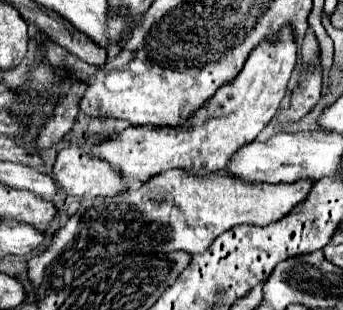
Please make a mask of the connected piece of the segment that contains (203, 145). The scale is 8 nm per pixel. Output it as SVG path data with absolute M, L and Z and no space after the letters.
M287 24L277 36L271 36L255 46L241 72L223 84L223 88L219 88L219 92L215 92L215 96L207 100L203 108L195 110L195 114L189 116L183 126L127 126L115 136L93 144L87 154L117 168L123 181L133 189L137 189L147 178L171 168L185 168L197 174L223 170L227 156L231 156L235 148L255 140L277 114L281 100L287 94L287 82L295 70L295 64L297 36Z

